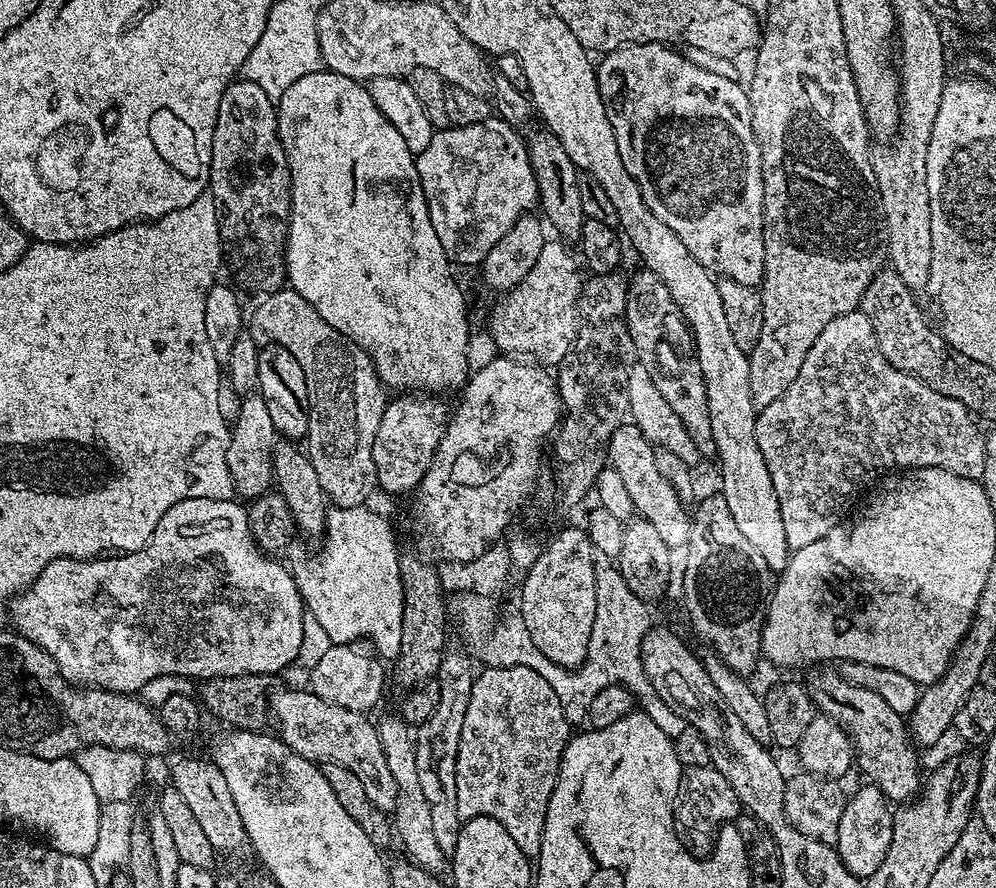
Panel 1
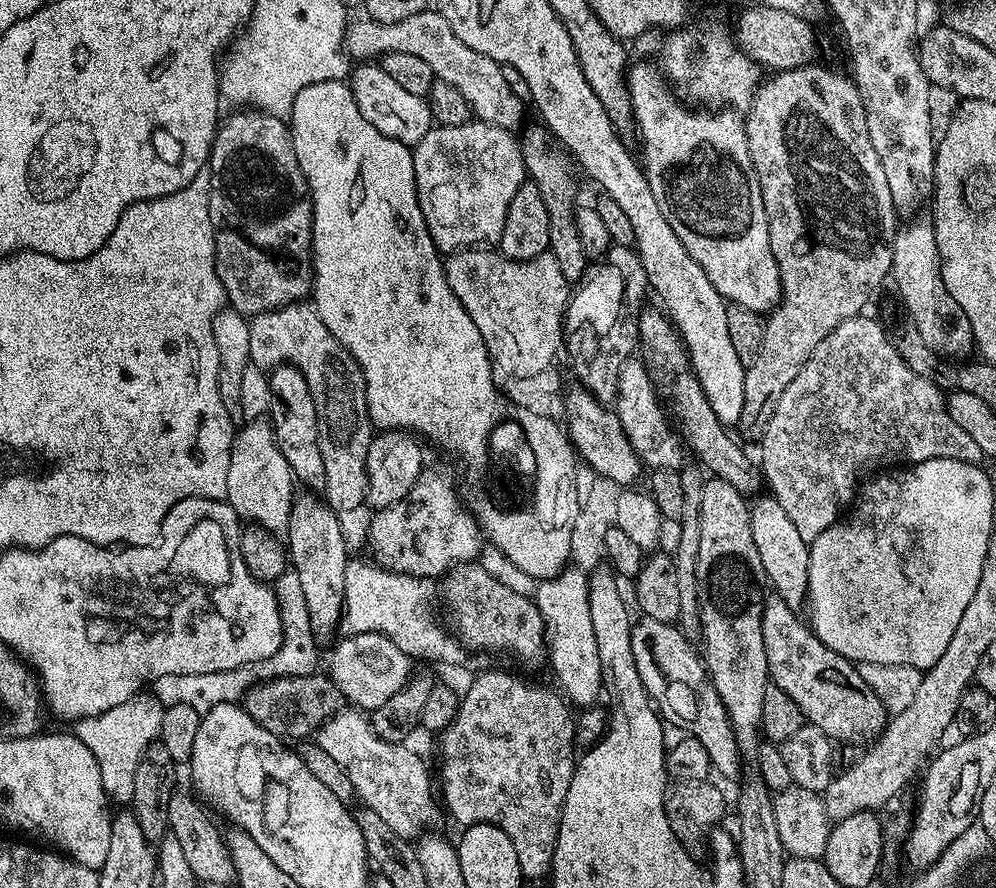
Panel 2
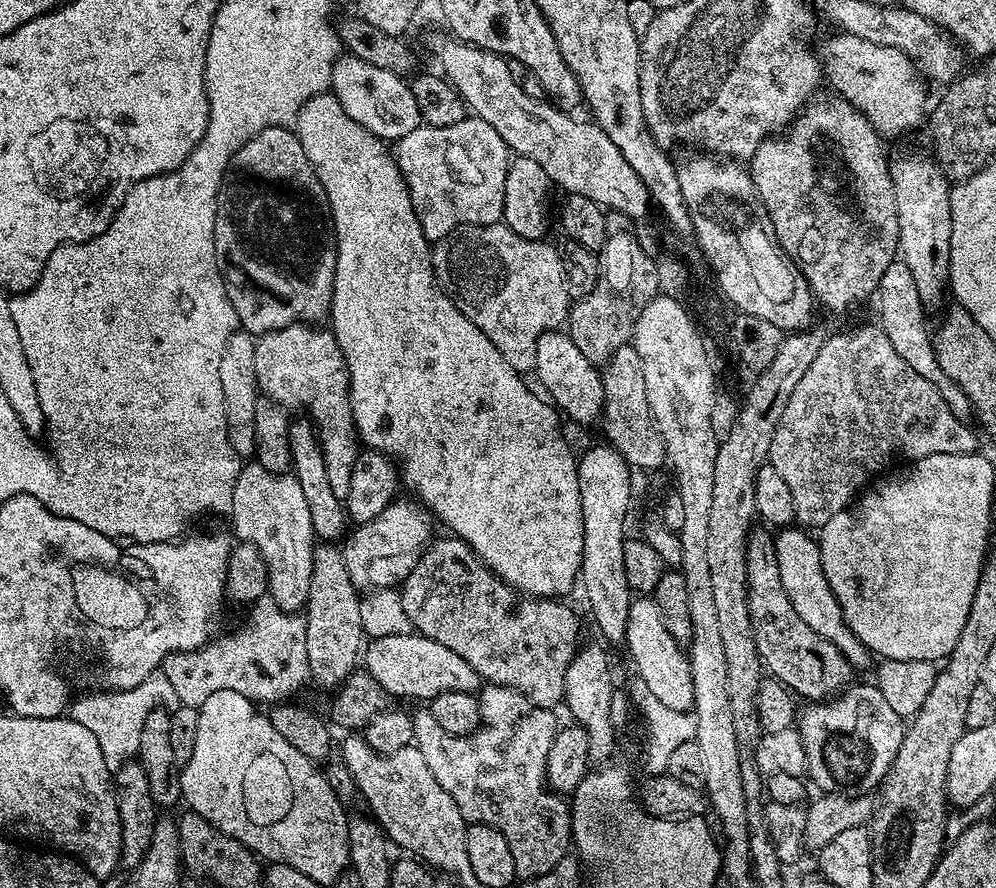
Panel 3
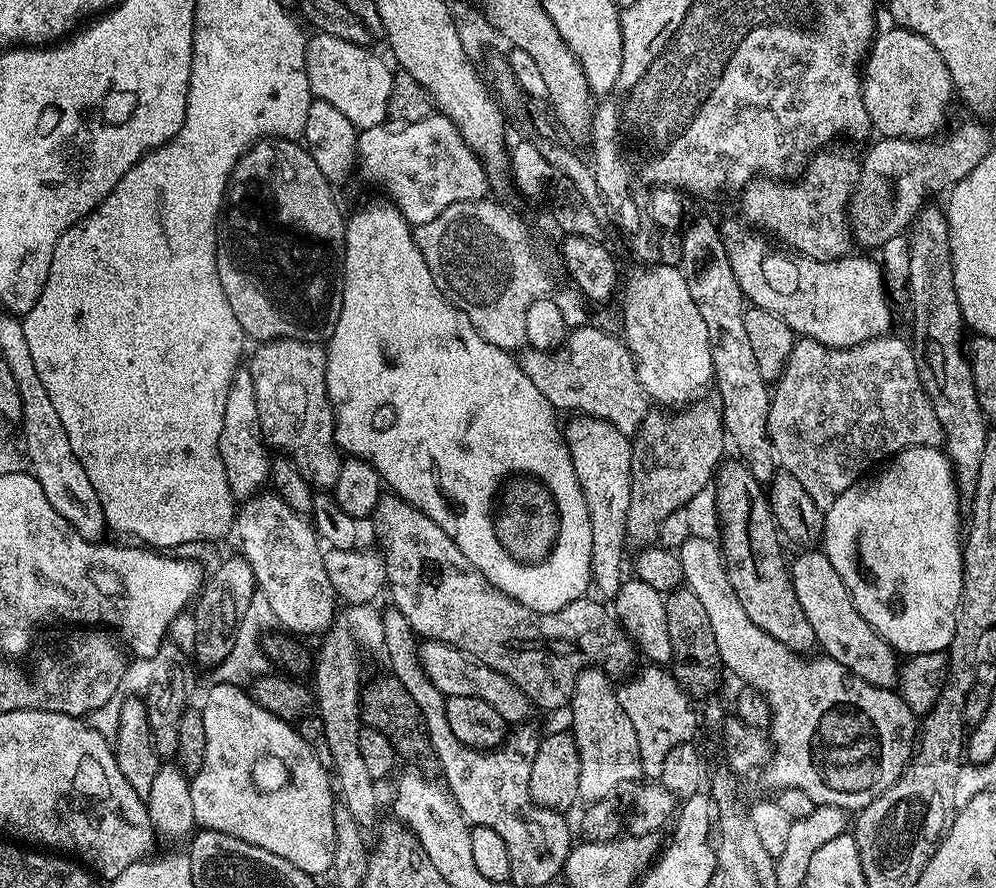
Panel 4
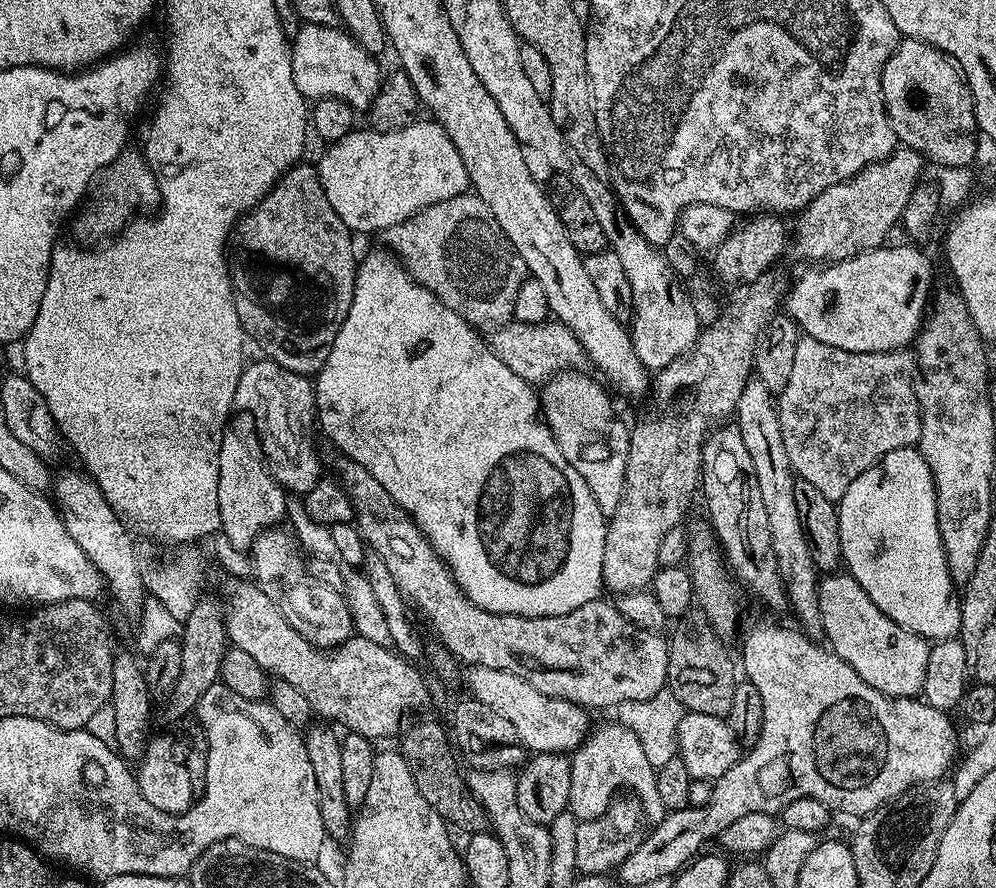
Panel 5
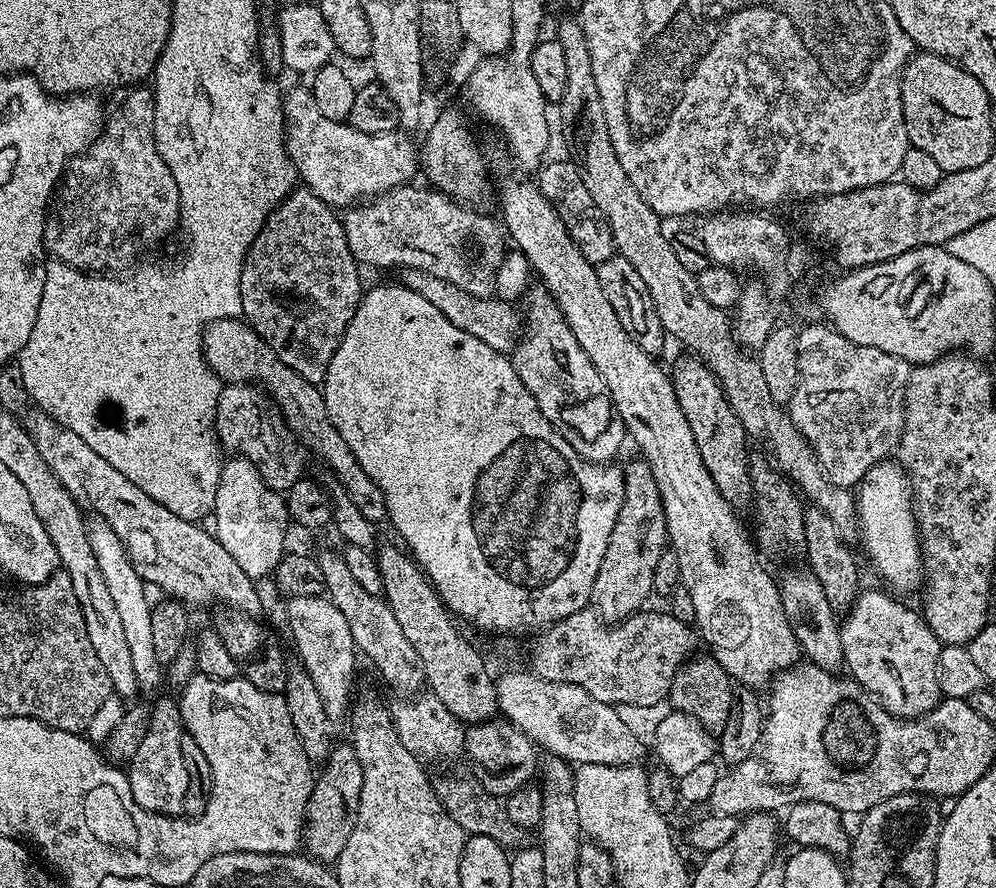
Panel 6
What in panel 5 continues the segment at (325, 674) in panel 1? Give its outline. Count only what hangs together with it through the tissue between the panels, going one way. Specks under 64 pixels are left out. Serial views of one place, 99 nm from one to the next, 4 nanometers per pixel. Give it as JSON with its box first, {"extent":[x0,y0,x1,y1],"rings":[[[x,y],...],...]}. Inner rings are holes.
{"extent":[468,666,590,754],"rings":[[[472,666],[468,671],[468,688],[478,702],[486,702],[493,710],[498,710],[502,718],[510,721],[510,726],[518,730],[518,738],[529,753],[562,752],[571,754],[584,742],[590,731],[589,713],[570,700],[554,698],[534,690],[526,678],[510,674],[510,670],[498,670],[490,666]]]}

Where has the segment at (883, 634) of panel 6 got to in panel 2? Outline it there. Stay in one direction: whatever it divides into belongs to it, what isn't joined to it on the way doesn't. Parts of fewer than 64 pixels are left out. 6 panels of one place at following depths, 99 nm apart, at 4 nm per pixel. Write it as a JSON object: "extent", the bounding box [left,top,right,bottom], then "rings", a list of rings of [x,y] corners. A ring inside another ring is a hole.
{"extent":[750,494,809,610],"rings":[[[765,494],[761,500],[753,499],[750,511],[754,546],[758,546],[758,558],[762,558],[762,570],[766,570],[771,591],[776,591],[773,593],[782,602],[786,602],[786,606],[794,610],[803,609],[808,599],[809,541],[804,540],[802,534],[798,534],[794,522],[790,522],[786,510],[782,510],[775,496]]]}

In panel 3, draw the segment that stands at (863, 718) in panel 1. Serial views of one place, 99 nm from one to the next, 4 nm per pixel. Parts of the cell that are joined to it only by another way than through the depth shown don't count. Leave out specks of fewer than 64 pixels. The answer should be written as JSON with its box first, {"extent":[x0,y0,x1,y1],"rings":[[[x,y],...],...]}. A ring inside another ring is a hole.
{"extent":[746,526,854,702],"rings":[[[756,526],[748,533],[746,574],[750,622],[761,665],[767,671],[769,668],[772,671],[769,673],[789,692],[797,697],[805,696],[808,702],[823,702],[847,688],[853,679],[854,669],[834,642],[822,638],[822,634],[814,634],[814,630],[794,614],[794,606],[790,606],[790,598],[786,598],[778,572],[776,542],[767,527]]]}

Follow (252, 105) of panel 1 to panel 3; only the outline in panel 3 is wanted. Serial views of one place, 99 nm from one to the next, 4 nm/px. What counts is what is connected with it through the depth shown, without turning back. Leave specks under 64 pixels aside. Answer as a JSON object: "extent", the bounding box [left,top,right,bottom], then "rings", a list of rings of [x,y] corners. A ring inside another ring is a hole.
{"extent":[214,127,336,338],"rings":[[[291,127],[262,130],[257,136],[252,136],[245,142],[232,156],[216,199],[214,250],[224,285],[228,291],[228,297],[236,311],[239,327],[243,331],[251,332],[253,336],[259,338],[265,332],[273,332],[291,324],[320,326],[331,317],[334,278],[336,277],[336,237],[332,231],[332,214],[328,211],[328,199],[322,190],[322,182],[318,182],[318,178],[314,174],[314,166],[310,166],[310,162],[306,158],[306,150],[302,150],[302,142],[296,137],[296,133]]]}

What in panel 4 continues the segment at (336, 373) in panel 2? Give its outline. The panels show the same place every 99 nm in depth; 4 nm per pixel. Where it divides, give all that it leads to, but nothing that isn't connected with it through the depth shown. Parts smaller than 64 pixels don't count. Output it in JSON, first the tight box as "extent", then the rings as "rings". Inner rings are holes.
{"extent":[250,340,342,490],"rings":[[[270,340],[257,348],[250,371],[265,441],[292,460],[313,489],[331,490],[338,482],[342,453],[336,445],[336,423],[326,390],[325,349],[301,340]]]}

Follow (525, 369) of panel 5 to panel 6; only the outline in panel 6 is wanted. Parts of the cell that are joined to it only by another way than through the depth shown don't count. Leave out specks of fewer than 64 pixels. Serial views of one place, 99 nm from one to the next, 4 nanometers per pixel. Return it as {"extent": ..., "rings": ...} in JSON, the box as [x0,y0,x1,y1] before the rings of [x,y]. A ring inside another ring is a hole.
{"extent":[398,268,522,354],"rings":[[[413,268],[403,269],[399,273],[398,280],[405,288],[422,294],[422,298],[426,298],[430,306],[438,306],[438,310],[442,310],[442,314],[446,314],[446,318],[450,318],[450,322],[458,326],[458,330],[466,330],[466,334],[474,334],[478,342],[486,342],[486,346],[505,354],[511,353],[516,347],[522,335],[522,316],[519,311],[515,312],[517,309],[513,305],[495,298],[471,296],[464,290],[458,290],[458,286],[450,282]]]}

